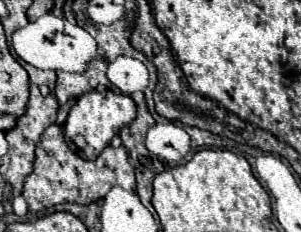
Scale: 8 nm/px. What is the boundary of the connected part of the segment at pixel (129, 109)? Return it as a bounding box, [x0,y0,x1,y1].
[64,91,136,159]

